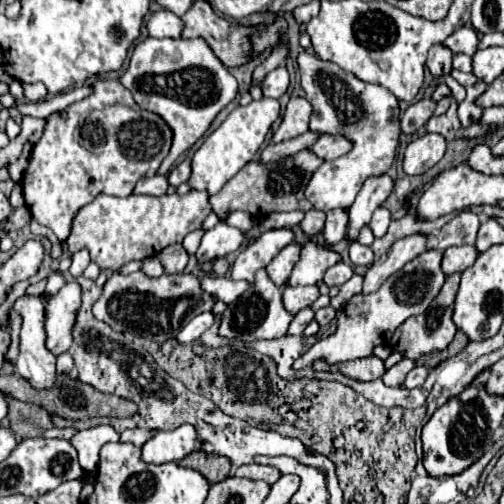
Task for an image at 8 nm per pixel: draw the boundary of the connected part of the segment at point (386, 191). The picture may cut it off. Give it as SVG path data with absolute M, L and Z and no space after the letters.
M388 175L372 177L372 181L364 183L364 189L360 189L356 201L348 209L348 229L346 229L348 241L358 239L360 229L370 223L374 209L378 209L384 203L384 199L390 195L392 187L394 187L394 181Z

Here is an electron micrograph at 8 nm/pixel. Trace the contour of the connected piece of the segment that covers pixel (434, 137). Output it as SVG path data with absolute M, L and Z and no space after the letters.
M426 133L406 147L402 169L410 177L422 175L444 157L444 151L446 151L446 139L438 133Z

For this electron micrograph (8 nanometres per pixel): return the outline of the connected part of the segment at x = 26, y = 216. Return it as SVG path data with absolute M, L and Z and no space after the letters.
M20 207L16 211L12 211L12 215L8 217L8 223L6 223L6 231L12 231L12 229L22 229L24 225L28 225L32 219L30 211L26 207Z

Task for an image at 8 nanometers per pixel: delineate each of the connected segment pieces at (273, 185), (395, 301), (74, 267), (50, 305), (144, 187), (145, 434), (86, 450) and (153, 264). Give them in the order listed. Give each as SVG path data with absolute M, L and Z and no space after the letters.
M304 149L292 157L282 161L274 161L262 165L260 161L248 163L242 167L224 187L222 191L210 199L212 211L224 221L232 211L246 211L252 217L262 217L274 211L308 211L312 209L310 201L304 197L304 189L308 185L308 177L322 165L320 157L316 157L310 149Z
M428 249L422 255L418 255L416 259L412 259L410 263L406 263L390 279L386 279L376 293L370 293L368 297L364 297L360 293L354 295L348 301L348 305L344 307L344 311L340 311L340 317L336 321L336 331L330 337L320 339L304 355L300 355L292 363L292 369L298 371L302 367L308 367L316 359L324 359L326 363L336 365L342 361L370 357L372 349L376 345L386 345L390 341L392 333L408 317L424 313L430 307L430 303L434 301L434 297L440 293L440 287L446 279L440 269L440 259L442 259L442 253L438 253L436 249Z
M86 249L74 253L74 255L72 255L72 265L70 265L70 269L68 269L70 275L72 275L72 277L80 277L80 275L84 273L84 269L88 267L88 263L90 263L90 253L88 253Z
M66 283L58 295L42 295L42 303L46 305L46 349L62 355L72 343L72 325L80 307L80 285Z
M154 175L154 177L148 177L148 179L140 179L132 193L160 197L160 195L166 193L166 189L168 189L168 177L166 175Z
M126 429L124 433L120 433L120 441L122 443L132 443L136 447L144 445L150 439L150 431L148 429Z
M100 425L86 431L78 431L70 443L78 451L80 465L86 469L86 473L94 473L98 467L98 451L106 443L118 441L118 433L112 425Z
M148 257L148 259L144 259L140 271L146 273L148 277L160 277L160 275L164 275L164 267L160 265L158 257Z

